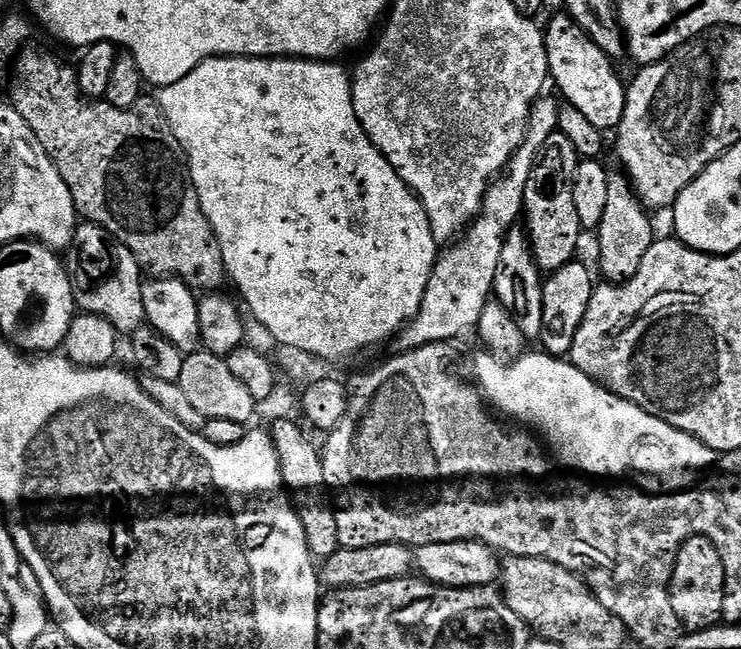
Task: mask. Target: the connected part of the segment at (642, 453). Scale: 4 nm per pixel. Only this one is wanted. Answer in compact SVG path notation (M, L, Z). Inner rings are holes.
M480 350L472 364L472 372L476 375L475 383L485 401L493 409L501 408L506 415L529 424L524 425L529 429L537 428L532 430L539 433L546 444L548 439L547 447L556 451L557 458L566 467L577 468L588 476L649 476L650 479L656 480L657 486L660 487L657 489L680 490L693 483L692 475L695 472L710 467L712 463L713 467L717 463L717 453L702 443L697 436L678 430L660 416L650 414L637 404L631 404L608 389L601 388L596 381L582 374L582 370L578 370L567 359L549 356L543 350L535 351L518 356L507 364L501 357L494 356L487 350Z

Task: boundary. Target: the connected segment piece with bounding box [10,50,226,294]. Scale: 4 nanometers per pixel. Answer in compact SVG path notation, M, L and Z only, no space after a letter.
M25 50L20 53L18 59L15 61L15 68L16 77L12 80L12 97L10 97L10 103L13 108L18 110L18 114L22 114L22 118L26 118L26 122L30 126L30 130L34 130L34 134L38 138L42 150L46 150L46 154L54 162L58 174L64 179L68 187L68 192L72 195L72 200L76 204L77 213L85 221L102 226L114 239L126 245L132 251L134 258L138 261L141 269L145 273L152 272L148 274L156 278L161 276L175 276L177 280L184 281L189 288L199 290L204 294L223 289L223 284L226 284L226 273L224 270L222 250L218 246L218 238L214 234L214 230L210 226L210 222L198 202L198 194L196 193L192 176L188 173L184 151L178 142L178 138L174 138L174 134L170 130L168 120L164 117L164 111L160 109L159 103L152 101L151 104L148 98L142 98L134 106L119 108L107 102L93 102L91 99L85 97L84 91L78 86L75 67L71 63L69 65L60 64L59 58L51 56L48 52L31 52L31 50Z

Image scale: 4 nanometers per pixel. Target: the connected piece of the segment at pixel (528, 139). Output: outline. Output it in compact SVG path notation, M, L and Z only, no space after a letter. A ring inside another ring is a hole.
M547 98L536 101L532 108L532 117L528 119L528 133L512 156L506 175L499 181L500 188L499 184L489 188L484 195L484 205L480 207L480 214L472 221L468 231L451 247L439 253L418 314L405 324L395 337L394 344L397 344L400 352L409 352L427 344L452 342L455 341L455 336L460 336L463 332L471 333L475 329L478 318L482 318L482 310L493 295L494 274L498 274L498 257L502 255L502 242L509 230L519 221L516 219L521 219L524 210L524 187L532 164L546 138L550 138L550 134L557 131L559 112L557 102Z

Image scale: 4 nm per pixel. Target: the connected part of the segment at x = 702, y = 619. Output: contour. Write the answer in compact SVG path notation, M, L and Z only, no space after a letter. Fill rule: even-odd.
M705 536L685 540L676 555L671 576L671 605L687 631L708 629L723 621L725 594L725 564L719 550Z

